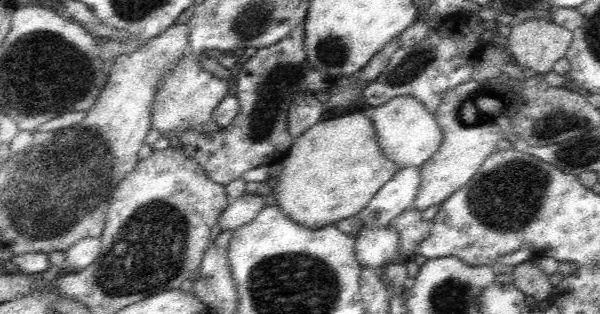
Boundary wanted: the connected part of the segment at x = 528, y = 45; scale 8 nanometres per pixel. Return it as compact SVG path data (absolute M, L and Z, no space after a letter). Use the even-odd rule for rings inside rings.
M545 16L541 18L530 18L513 25L511 33L507 36L508 44L506 50L511 57L516 59L518 66L530 67L538 74L548 73L553 65L566 55L567 49L573 41L573 36L565 27L558 26L548 20Z

